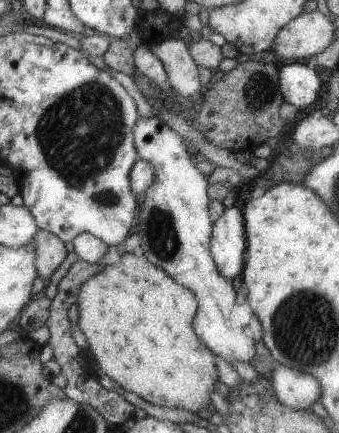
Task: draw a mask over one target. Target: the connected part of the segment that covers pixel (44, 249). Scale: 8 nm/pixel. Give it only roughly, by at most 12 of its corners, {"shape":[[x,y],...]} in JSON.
{"shape":[[38,229],[33,242],[38,275],[49,280],[69,253],[64,242]]}

